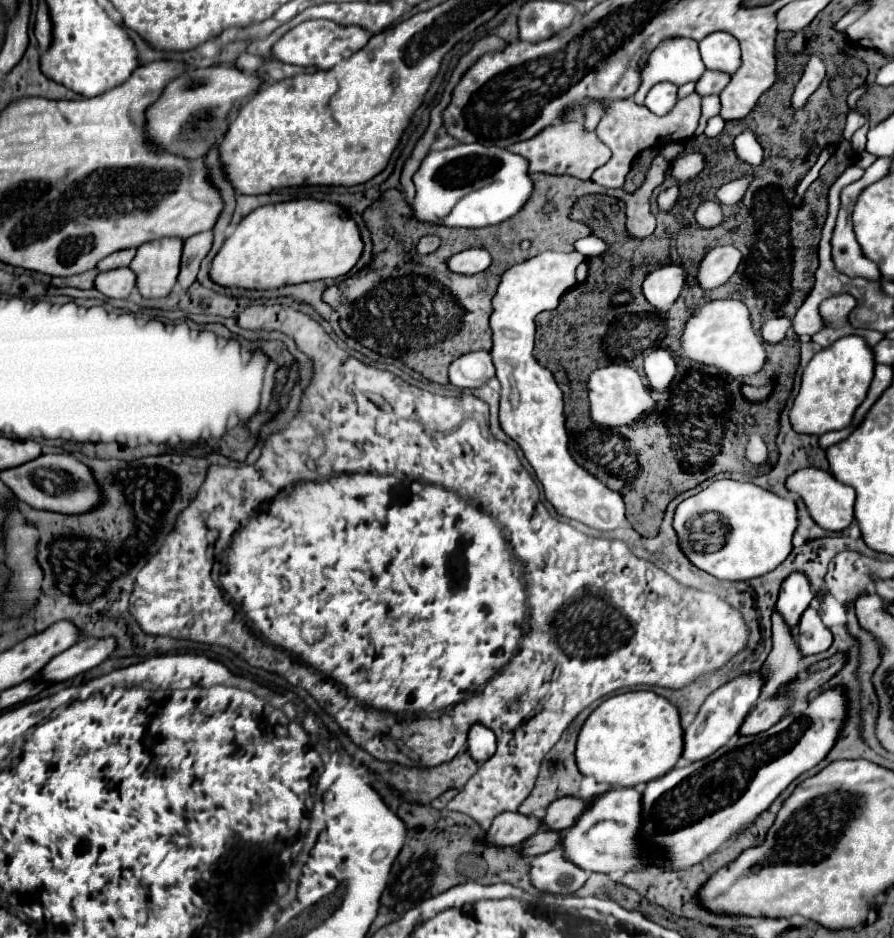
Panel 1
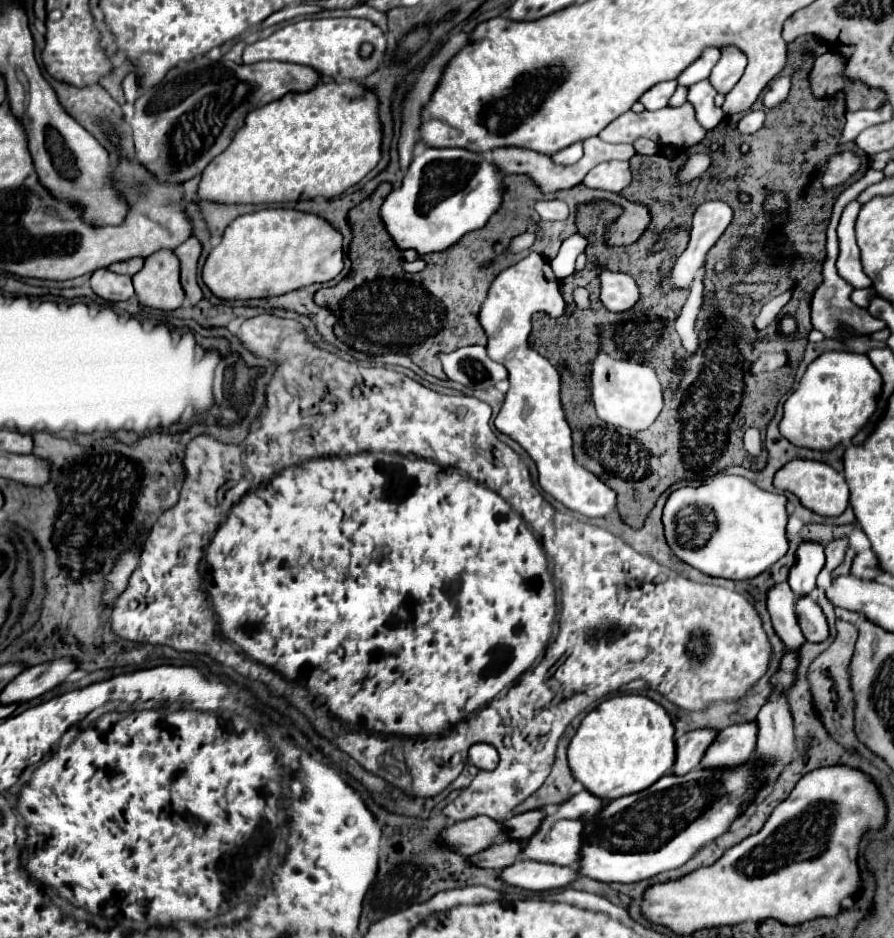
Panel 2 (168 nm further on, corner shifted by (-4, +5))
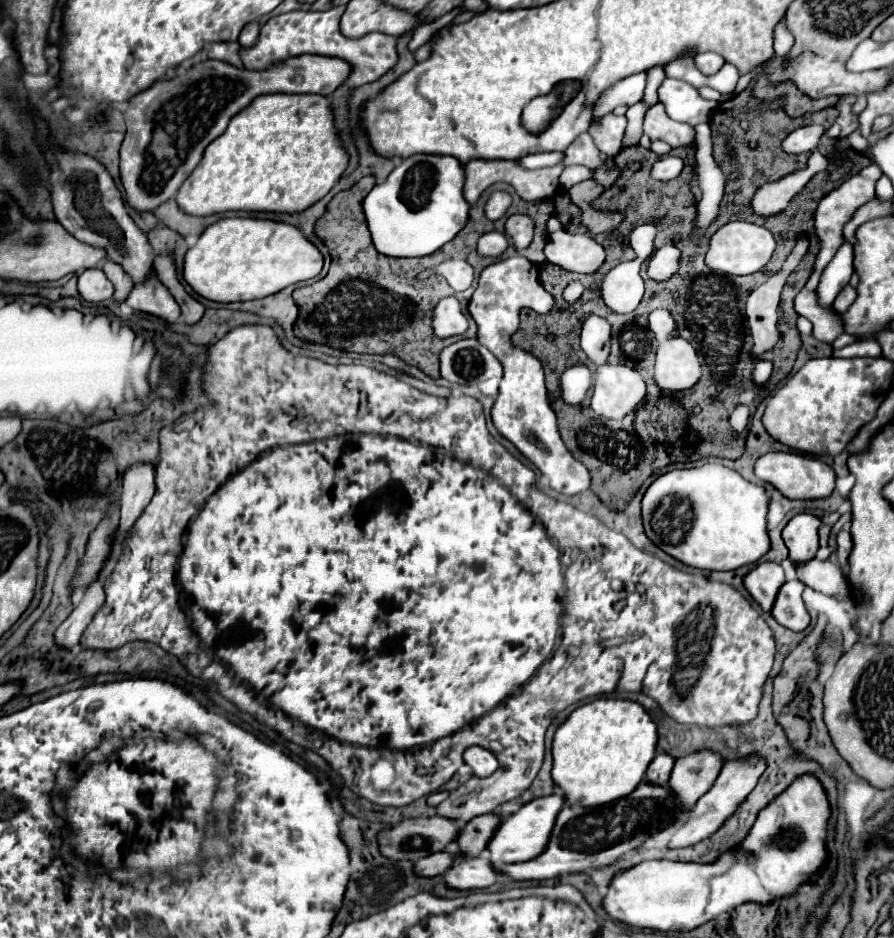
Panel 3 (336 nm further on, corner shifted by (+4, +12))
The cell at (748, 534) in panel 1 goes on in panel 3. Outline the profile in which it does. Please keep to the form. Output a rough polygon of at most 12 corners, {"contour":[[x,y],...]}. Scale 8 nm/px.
{"contour":[[723,464],[671,470],[641,504],[687,566],[771,548],[765,488]]}

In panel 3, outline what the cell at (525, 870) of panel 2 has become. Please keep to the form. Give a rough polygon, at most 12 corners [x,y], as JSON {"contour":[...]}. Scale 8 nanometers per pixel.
{"contour":[[489,850],[459,860],[443,874],[455,890],[495,884],[501,872]]}

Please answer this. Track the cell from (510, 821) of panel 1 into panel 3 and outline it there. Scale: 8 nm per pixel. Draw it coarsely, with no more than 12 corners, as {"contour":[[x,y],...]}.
{"contour":[[413,818],[381,832],[381,854],[421,860],[455,844],[461,824]]}

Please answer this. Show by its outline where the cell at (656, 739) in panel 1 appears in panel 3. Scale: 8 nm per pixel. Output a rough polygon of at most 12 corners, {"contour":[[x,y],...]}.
{"contour":[[599,698],[553,738],[567,804],[627,796],[657,754],[633,700]]}

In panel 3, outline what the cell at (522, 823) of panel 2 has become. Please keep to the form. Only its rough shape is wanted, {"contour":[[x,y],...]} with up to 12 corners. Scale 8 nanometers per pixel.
{"contour":[[495,812],[467,822],[459,852],[477,856],[501,824]]}

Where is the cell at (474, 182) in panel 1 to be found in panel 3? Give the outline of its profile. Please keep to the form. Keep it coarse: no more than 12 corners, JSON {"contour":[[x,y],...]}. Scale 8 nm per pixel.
{"contour":[[413,154],[363,200],[375,248],[427,256],[469,222],[465,166]]}

